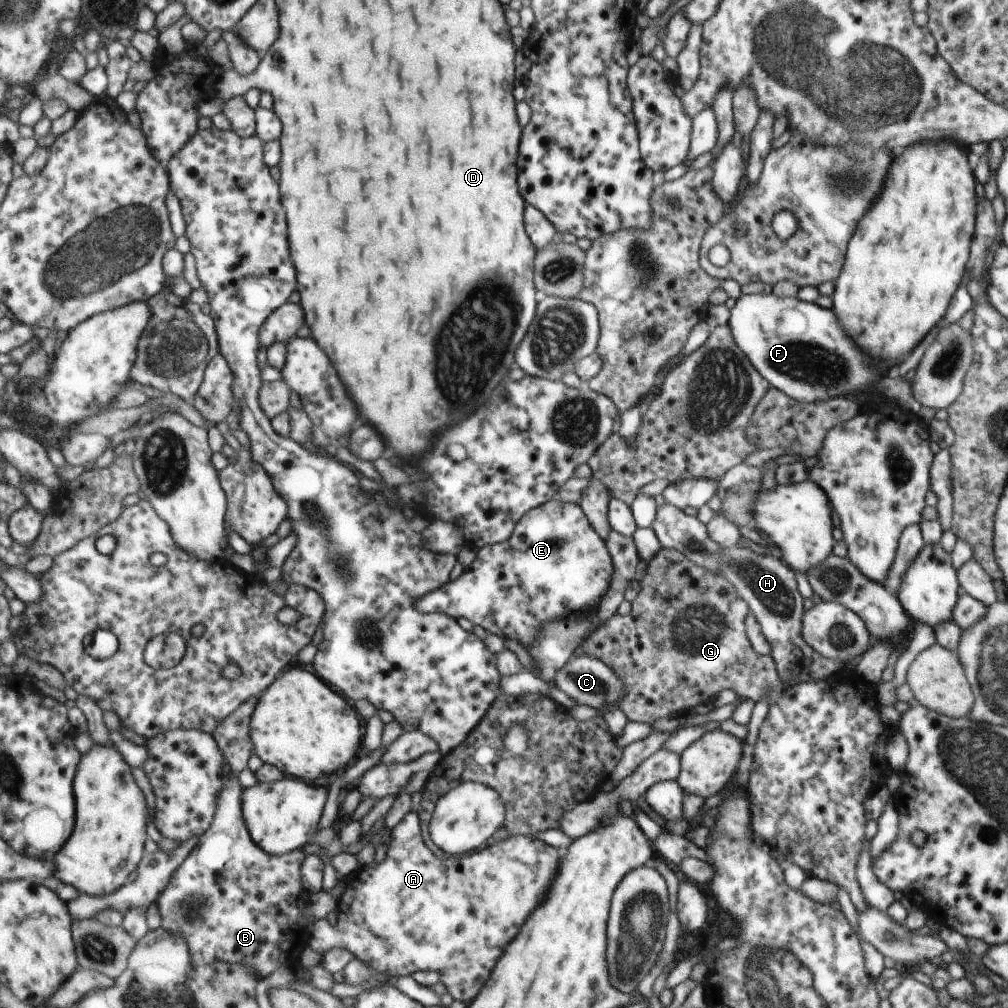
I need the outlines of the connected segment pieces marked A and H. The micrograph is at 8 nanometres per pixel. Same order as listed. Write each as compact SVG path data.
M409 811L401 821L390 831L390 844L387 846L387 853L385 859L378 865L360 869L355 872L351 878L346 880L346 891L339 900L339 908L337 911L337 924L329 924L325 920L315 920L307 926L310 934L310 947L321 956L329 950L336 947L348 947L349 953L352 953L358 960L363 960L371 966L375 966L379 974L387 974L390 977L403 977L413 974L415 971L433 971L439 973L439 981L447 993L451 996L453 1001L469 1002L475 998L475 994L481 990L481 986L487 982L489 974L495 967L495 962L499 956L503 954L505 946L513 941L521 926L526 922L526 919L531 915L533 910L537 909L539 904L544 902L546 894L552 886L551 880L555 879L555 872L557 872L557 849L547 846L537 840L535 837L527 837L524 835L516 835L508 837L503 841L490 845L489 847L479 849L467 855L443 855L435 856L433 852L427 848L425 841L422 839L421 822L415 813Z
M671 504L656 506L650 526L660 547L674 549L696 566L722 575L742 600L749 604L749 614L755 618L764 640L769 644L768 656L777 664L777 674L785 685L798 684L799 673L809 667L813 650L799 636L802 628L801 596L795 588L793 572L771 555L757 555L739 546L724 548L707 537L707 528L694 516L686 516Z

